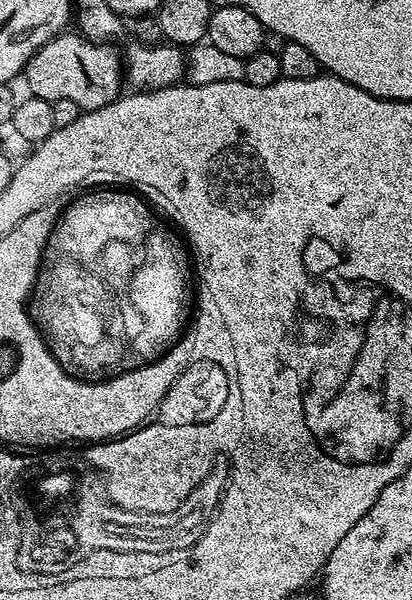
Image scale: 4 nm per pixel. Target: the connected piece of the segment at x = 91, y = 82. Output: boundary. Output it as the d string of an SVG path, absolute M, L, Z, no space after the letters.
M77 31L60 33L39 47L39 51L35 51L35 55L25 65L23 82L32 96L54 103L70 101L78 105L81 111L109 105L117 100L123 86L123 57L113 47L103 41L91 41Z

